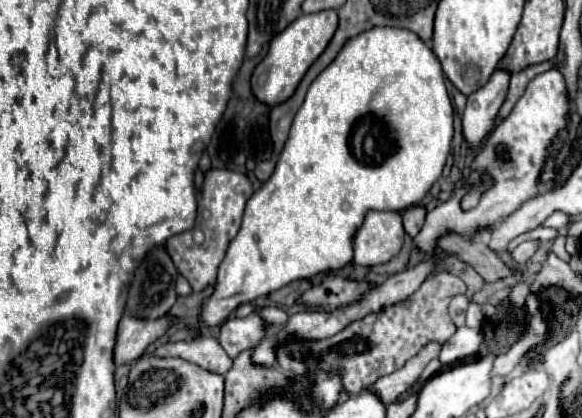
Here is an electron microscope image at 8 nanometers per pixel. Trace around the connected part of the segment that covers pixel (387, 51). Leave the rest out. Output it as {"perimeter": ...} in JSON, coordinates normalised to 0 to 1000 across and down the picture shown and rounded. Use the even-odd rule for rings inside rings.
{"perimeter":[[[639,65],[601,93],[581,136],[536,194],[505,280],[474,404],[426,476],[416,543],[395,577],[388,615],[378,629],[368,701],[347,720],[344,754],[326,787],[347,792],[354,782],[375,782],[416,725],[454,711],[509,667],[533,667],[601,629],[605,567],[622,538],[629,505],[694,505],[698,495],[718,490],[759,419],[780,318],[777,275],[780,266],[756,146],[715,79],[677,65]],[[636,270],[663,294],[680,347],[677,366],[663,366],[656,385],[615,385],[601,361],[598,328],[608,289]]]}

